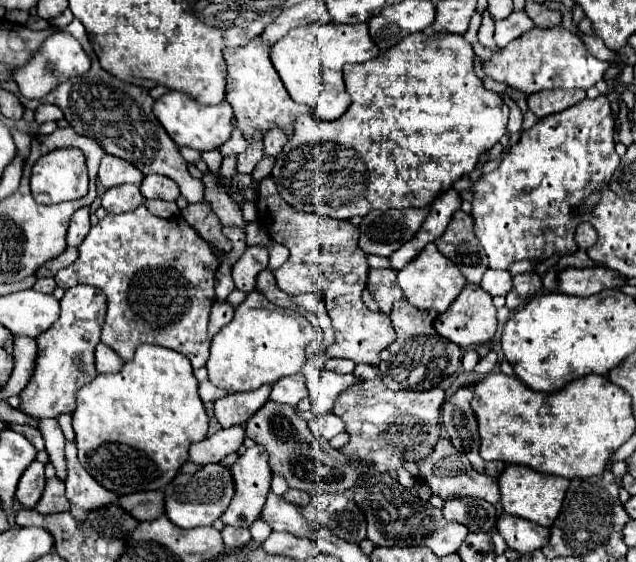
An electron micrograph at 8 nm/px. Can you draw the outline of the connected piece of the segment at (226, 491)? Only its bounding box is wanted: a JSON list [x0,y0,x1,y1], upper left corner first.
[165,464,235,528]

